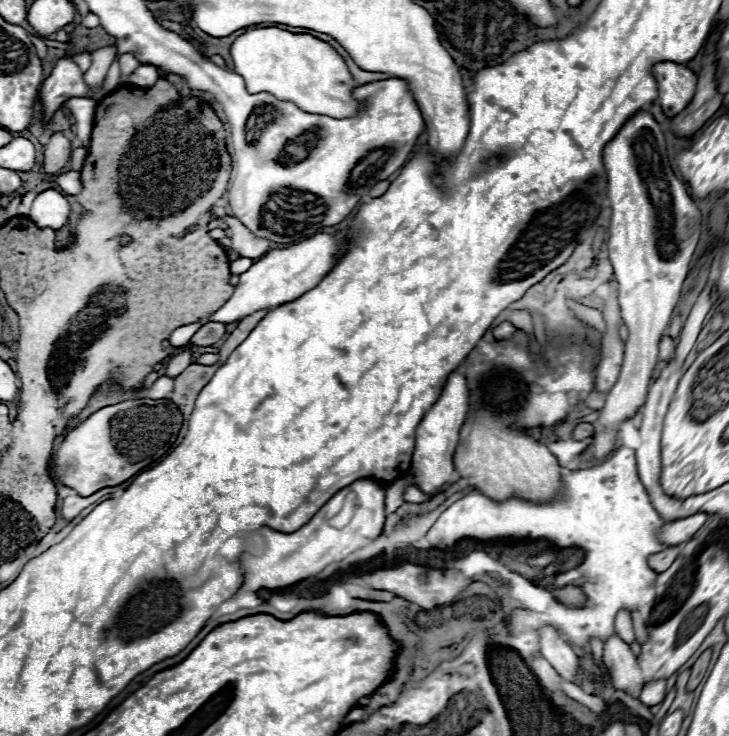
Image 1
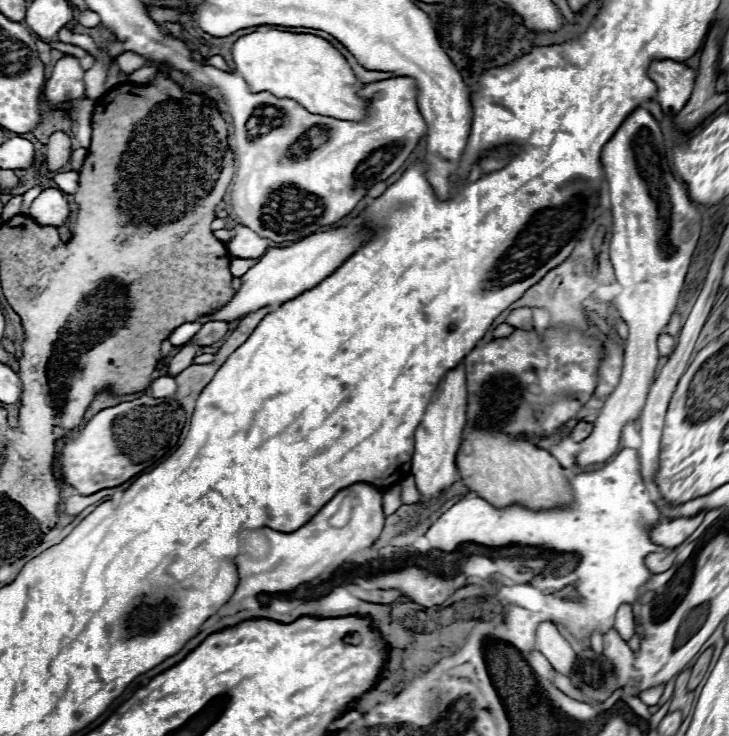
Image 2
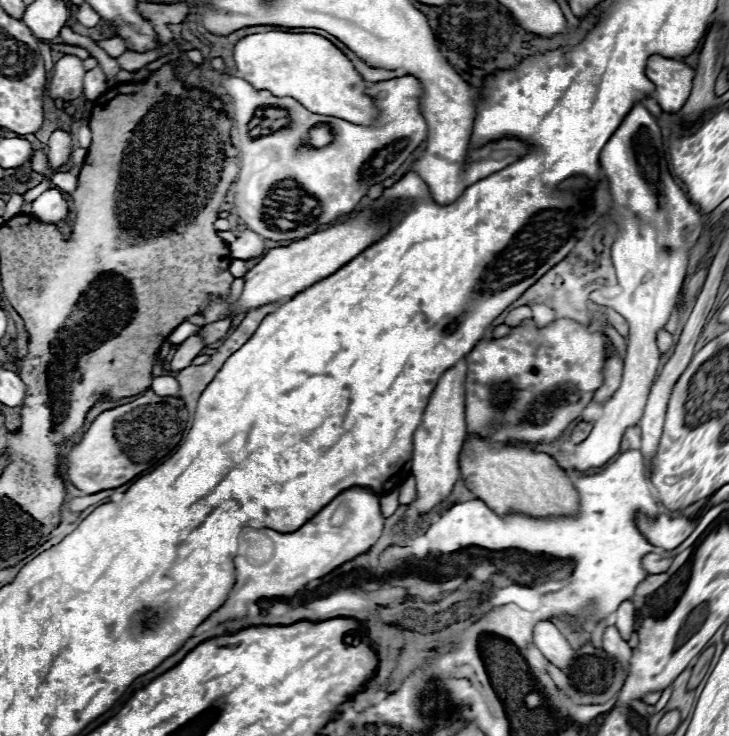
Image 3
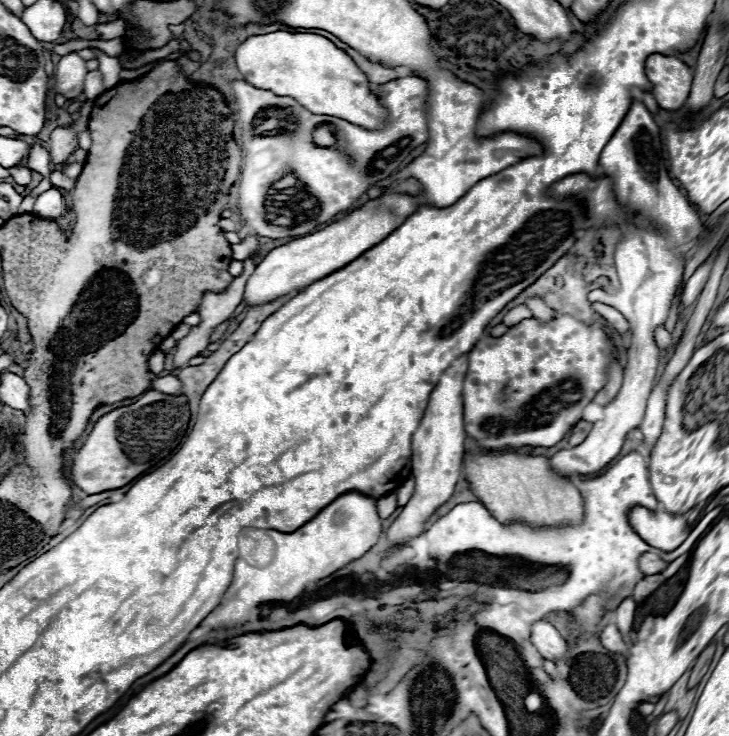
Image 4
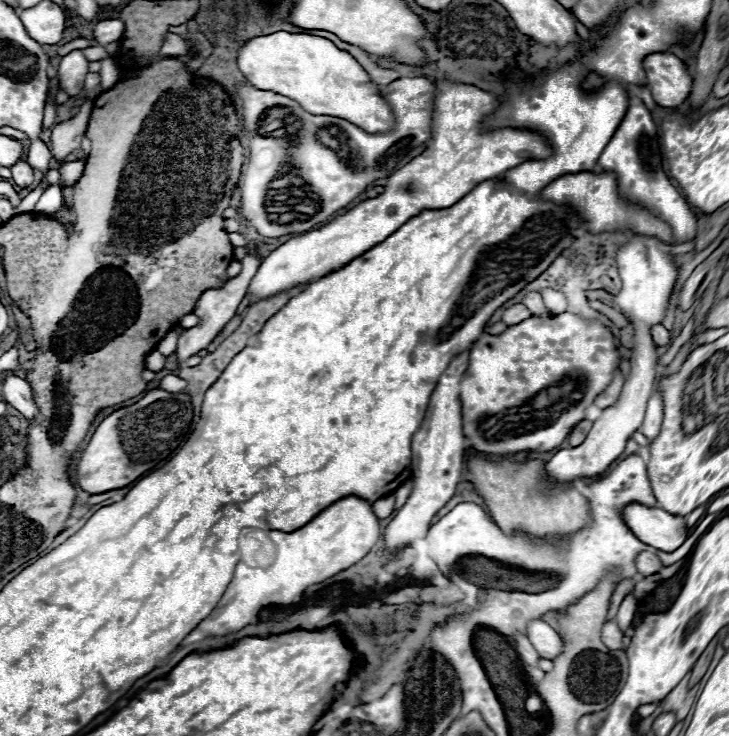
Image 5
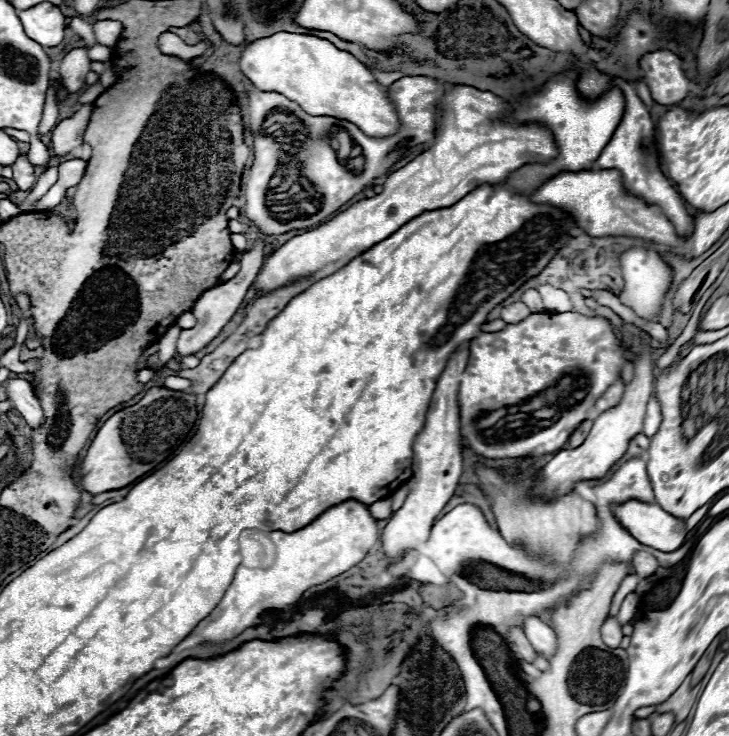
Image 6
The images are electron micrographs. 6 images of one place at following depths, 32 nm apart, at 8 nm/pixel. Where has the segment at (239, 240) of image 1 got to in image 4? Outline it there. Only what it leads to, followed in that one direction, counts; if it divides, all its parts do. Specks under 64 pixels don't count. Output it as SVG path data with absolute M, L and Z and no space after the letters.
M246 234L242 236L242 240L238 244L232 244L232 258L234 260L244 260L244 258L252 258L260 252L260 240L254 234Z

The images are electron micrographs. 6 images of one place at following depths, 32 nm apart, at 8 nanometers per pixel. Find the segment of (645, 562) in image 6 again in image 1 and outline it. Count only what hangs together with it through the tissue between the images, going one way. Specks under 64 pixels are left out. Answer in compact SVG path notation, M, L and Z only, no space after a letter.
M668 546L666 550L662 550L662 552L654 554L654 556L650 556L648 564L650 564L652 570L664 572L664 570L670 568L670 564L678 558L678 554L680 554L680 546Z

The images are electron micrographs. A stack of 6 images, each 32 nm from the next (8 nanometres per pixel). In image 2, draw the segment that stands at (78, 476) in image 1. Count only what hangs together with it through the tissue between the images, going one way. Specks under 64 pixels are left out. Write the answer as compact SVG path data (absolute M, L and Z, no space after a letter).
M142 396L138 400L104 408L66 436L64 446L56 454L58 478L76 488L82 496L120 486L142 470L158 464L176 448L184 420L184 410L172 398Z

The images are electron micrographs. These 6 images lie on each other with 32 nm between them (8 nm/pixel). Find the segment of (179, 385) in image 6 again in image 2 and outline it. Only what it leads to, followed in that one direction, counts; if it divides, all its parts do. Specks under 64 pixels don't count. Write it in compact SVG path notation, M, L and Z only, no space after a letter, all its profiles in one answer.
M160 376L152 382L152 396L154 398L168 398L176 392L176 382L172 376Z

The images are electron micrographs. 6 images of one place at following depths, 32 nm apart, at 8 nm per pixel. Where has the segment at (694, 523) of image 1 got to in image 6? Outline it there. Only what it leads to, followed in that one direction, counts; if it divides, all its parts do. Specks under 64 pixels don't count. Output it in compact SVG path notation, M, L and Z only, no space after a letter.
M628 500L614 506L616 518L642 544L662 552L678 550L686 540L686 526L682 518L672 518L658 504Z

